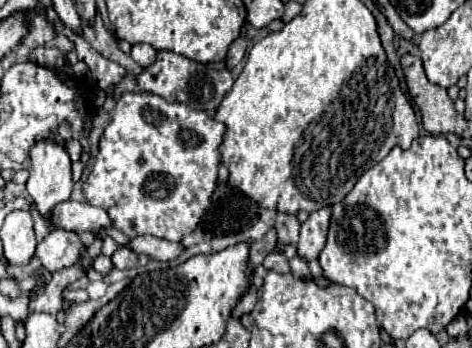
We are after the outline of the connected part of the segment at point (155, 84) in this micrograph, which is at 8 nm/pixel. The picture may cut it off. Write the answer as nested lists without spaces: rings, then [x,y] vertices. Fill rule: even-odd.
[[[158,51],[156,61],[150,67],[144,67],[144,71],[136,77],[136,83],[138,83],[140,91],[158,95],[158,97],[166,99],[168,103],[178,101],[178,103],[188,105],[192,109],[200,109],[200,111],[206,111],[208,115],[214,115],[220,101],[230,91],[234,79],[228,69],[218,71],[218,69],[212,69],[210,65],[190,61],[190,59],[176,55],[172,51]]]

